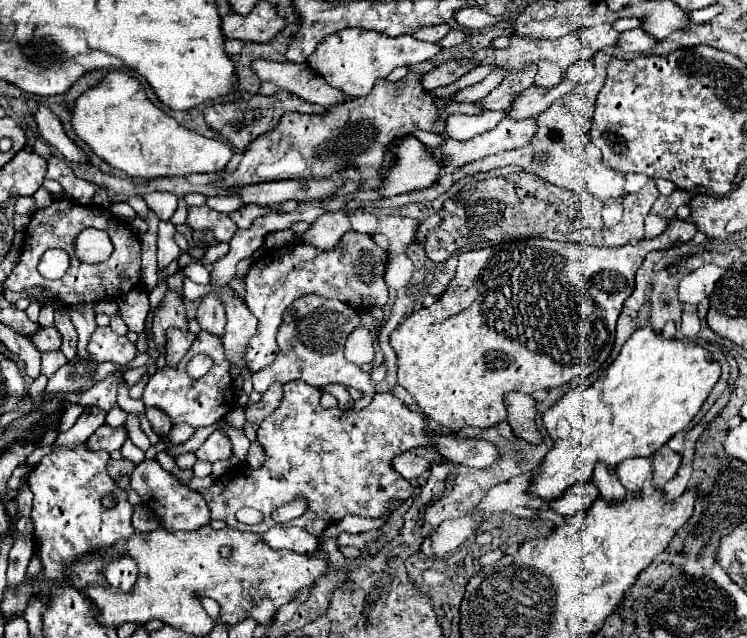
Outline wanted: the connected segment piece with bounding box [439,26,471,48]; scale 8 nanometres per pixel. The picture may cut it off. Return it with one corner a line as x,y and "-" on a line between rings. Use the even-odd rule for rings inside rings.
453,26
451,28
451,32
439,42
443,48
453,48
453,46
459,46
459,44
463,44
463,42
467,42
469,40
469,32
463,32
463,30
459,30
457,26

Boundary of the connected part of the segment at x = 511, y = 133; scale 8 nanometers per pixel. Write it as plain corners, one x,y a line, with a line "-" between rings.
503,118
493,130
487,130
475,138
469,140
445,138
443,144
433,148
429,146
429,154
433,152
435,154
433,158
439,158
439,164
443,168
447,166
461,168
485,156
525,146
533,138
535,130
537,130
535,120
515,122
511,118

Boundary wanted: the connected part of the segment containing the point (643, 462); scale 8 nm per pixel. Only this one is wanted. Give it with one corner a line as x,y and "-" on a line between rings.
629,458
617,466
617,478
627,492
639,492
651,474
649,458

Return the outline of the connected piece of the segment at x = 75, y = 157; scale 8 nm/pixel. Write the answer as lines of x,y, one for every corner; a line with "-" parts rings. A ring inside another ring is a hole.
39,106
37,112
33,114
33,118
35,118
35,124
37,124
37,130
39,130
41,138
47,144
51,144
53,148
57,148
69,162
77,162
77,164
87,162
81,148
77,148
75,142
65,134
59,118
49,108

